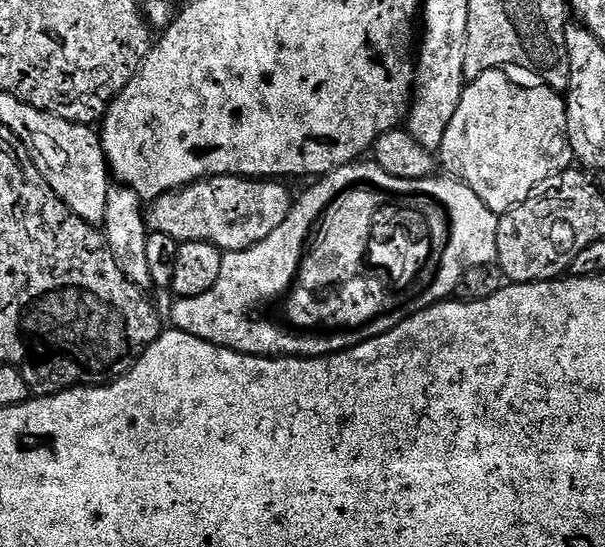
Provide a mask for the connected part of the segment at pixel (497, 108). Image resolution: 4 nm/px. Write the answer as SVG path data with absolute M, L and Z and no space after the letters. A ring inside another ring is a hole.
M495 68L465 87L438 153L443 171L474 190L497 214L517 208L541 184L574 164L567 140L565 97L547 86L523 88L508 76L507 71Z

